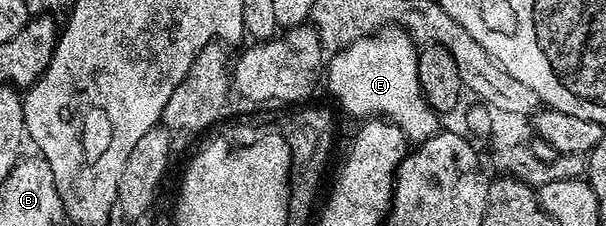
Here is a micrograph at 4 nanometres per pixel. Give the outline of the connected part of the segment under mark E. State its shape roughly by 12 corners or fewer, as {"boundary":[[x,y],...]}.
{"boundary":[[400,28],[327,62],[356,120],[393,122],[410,143],[438,133],[418,47]]}

